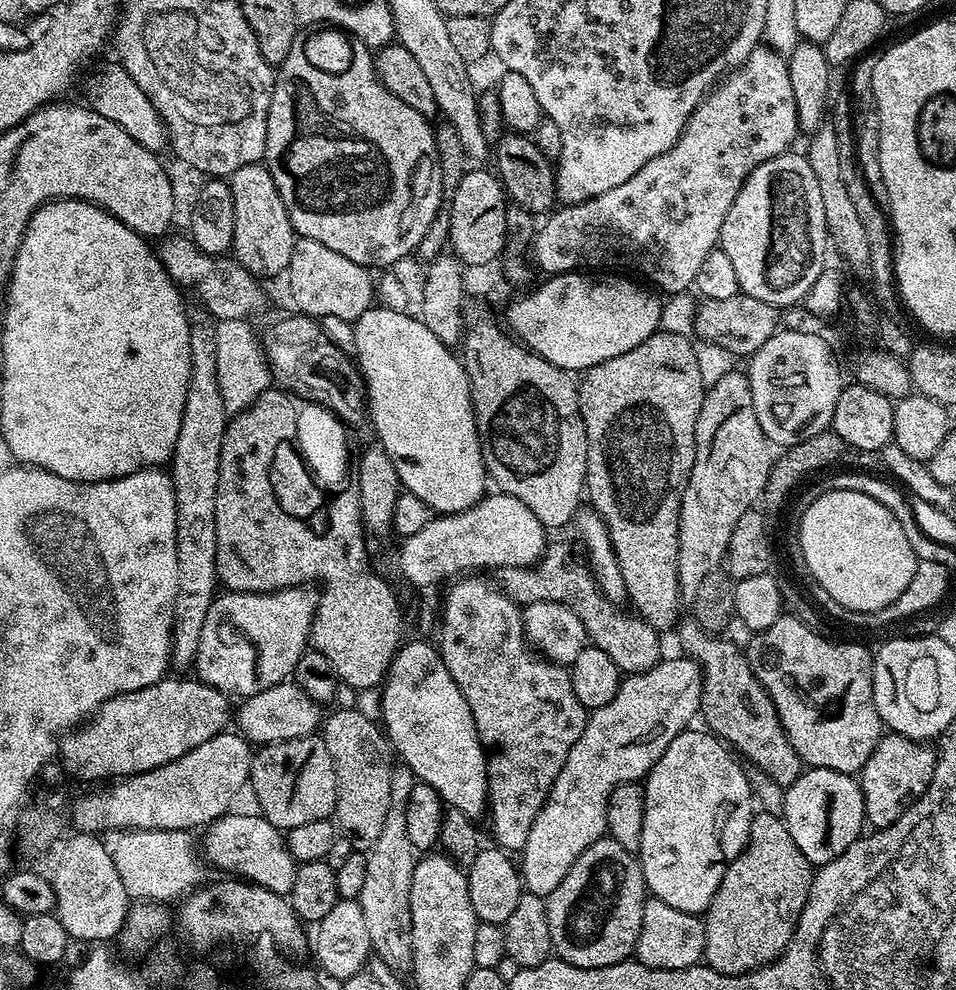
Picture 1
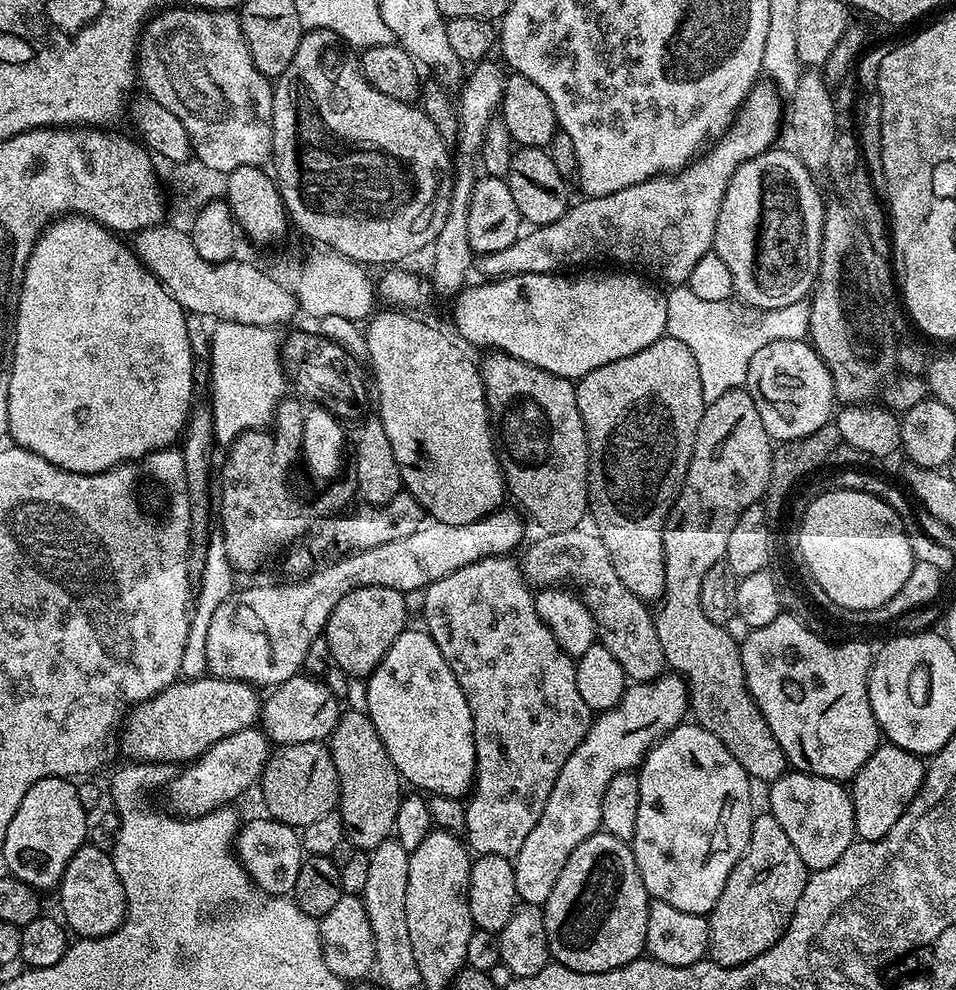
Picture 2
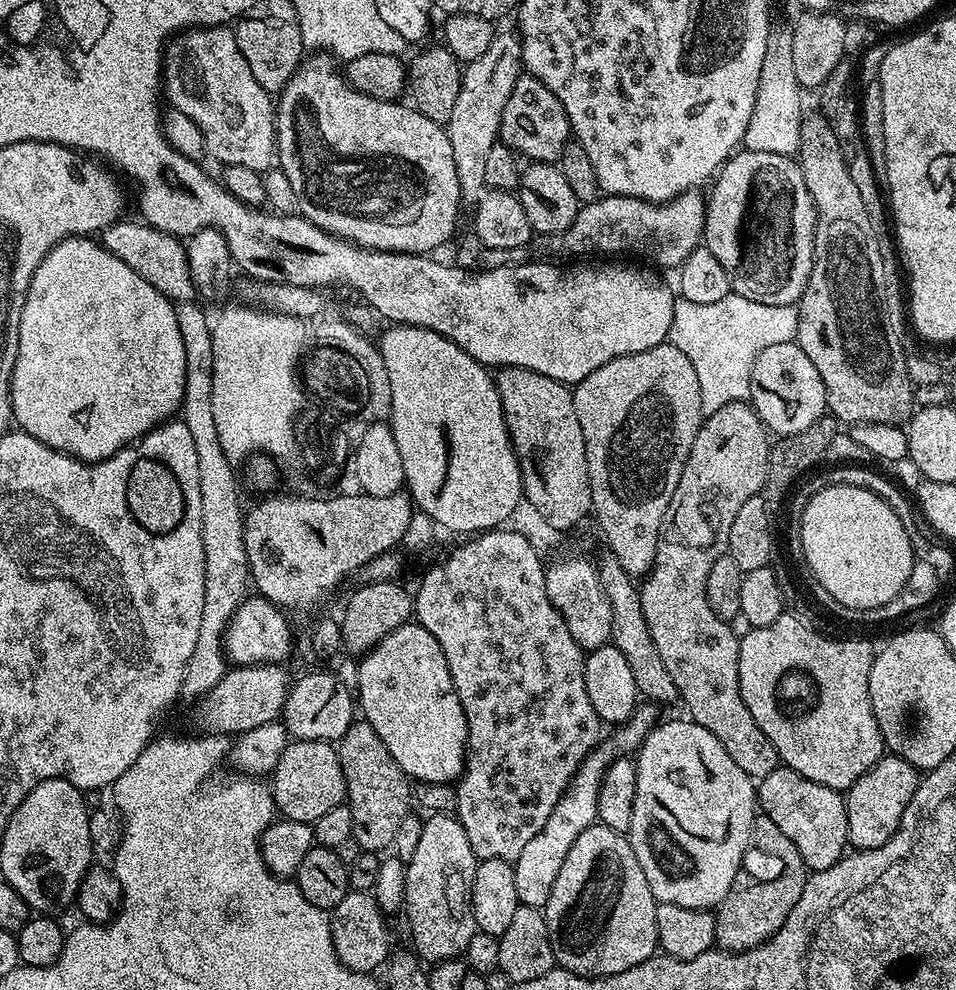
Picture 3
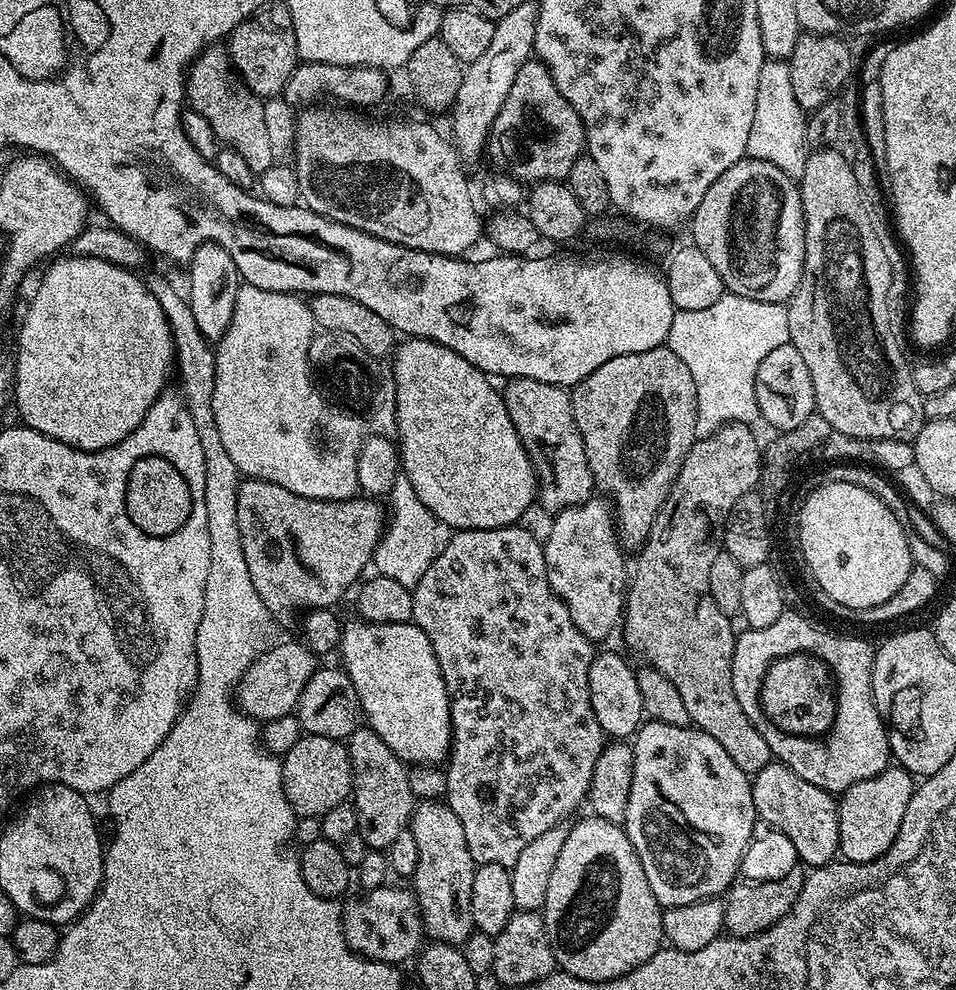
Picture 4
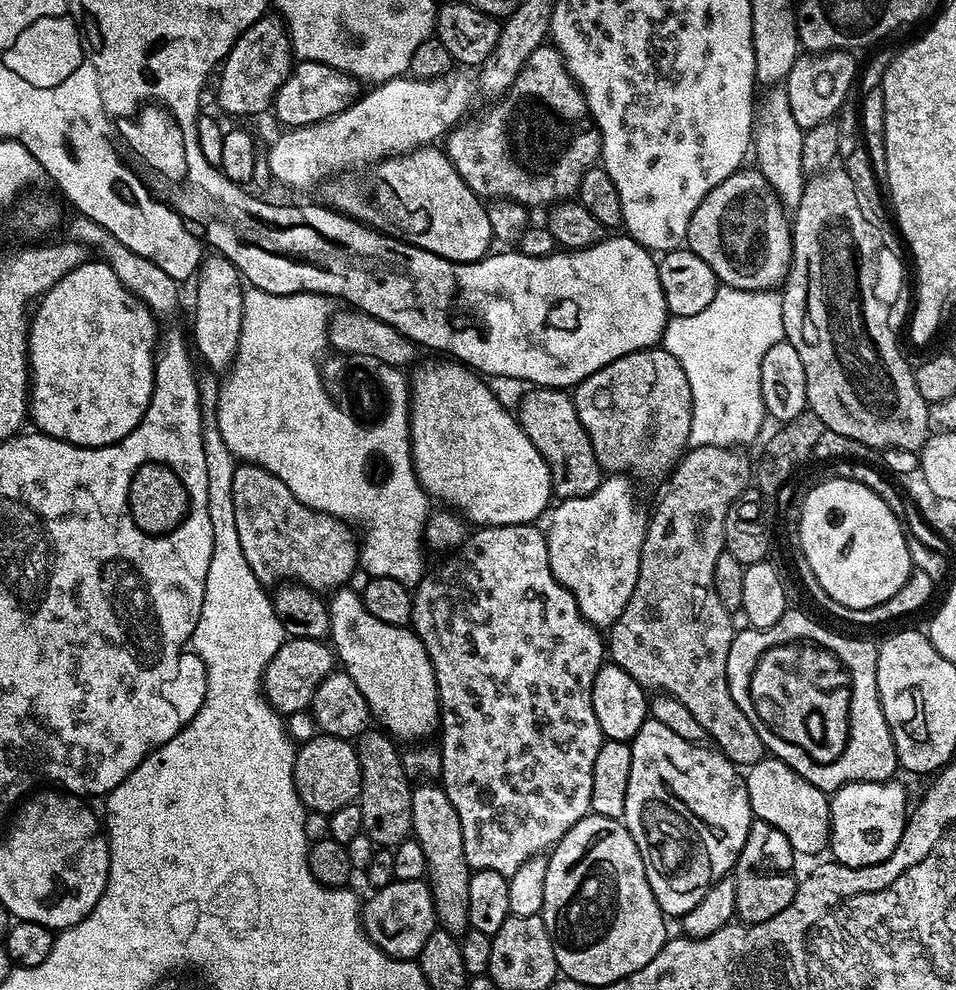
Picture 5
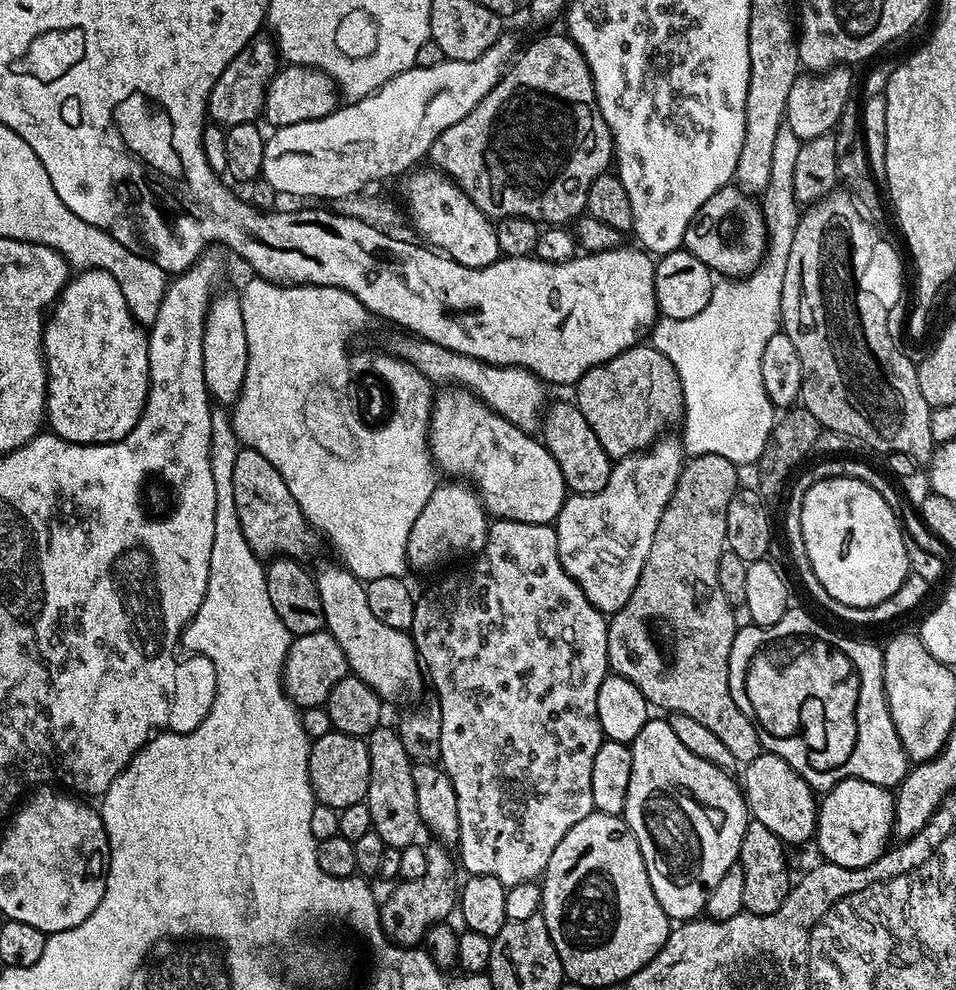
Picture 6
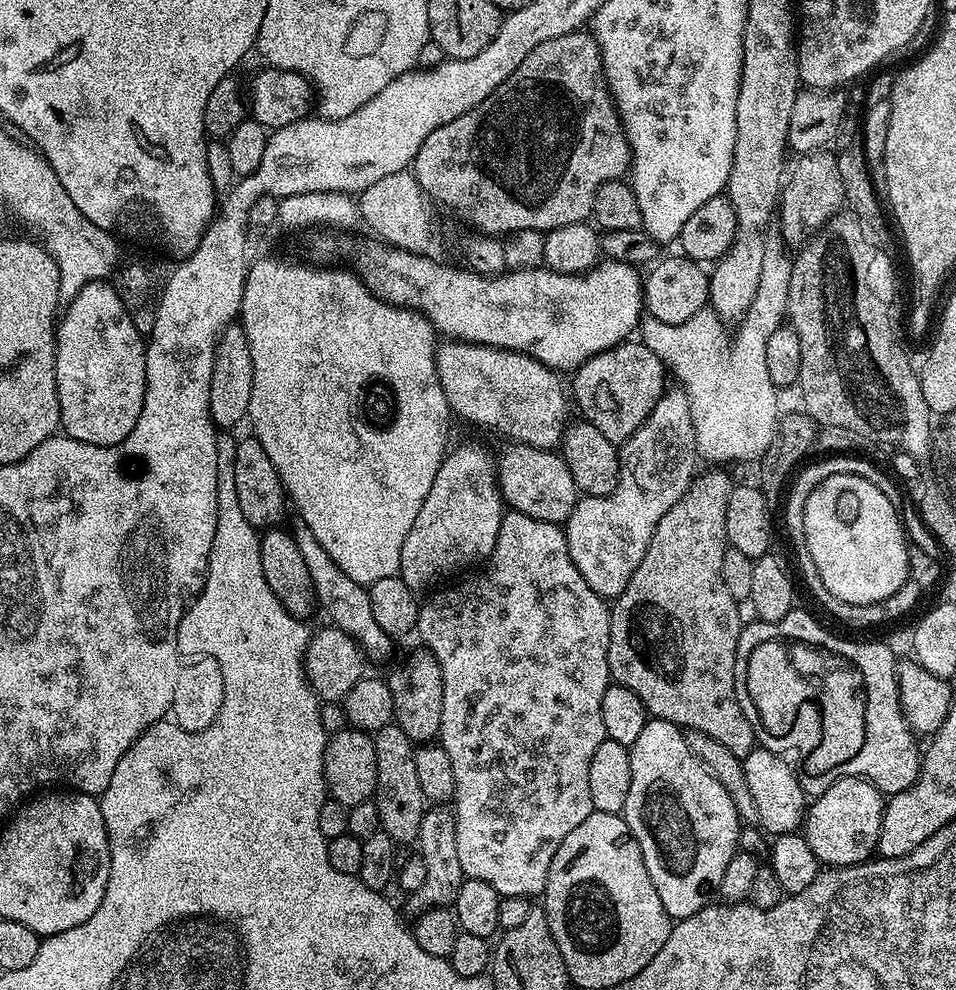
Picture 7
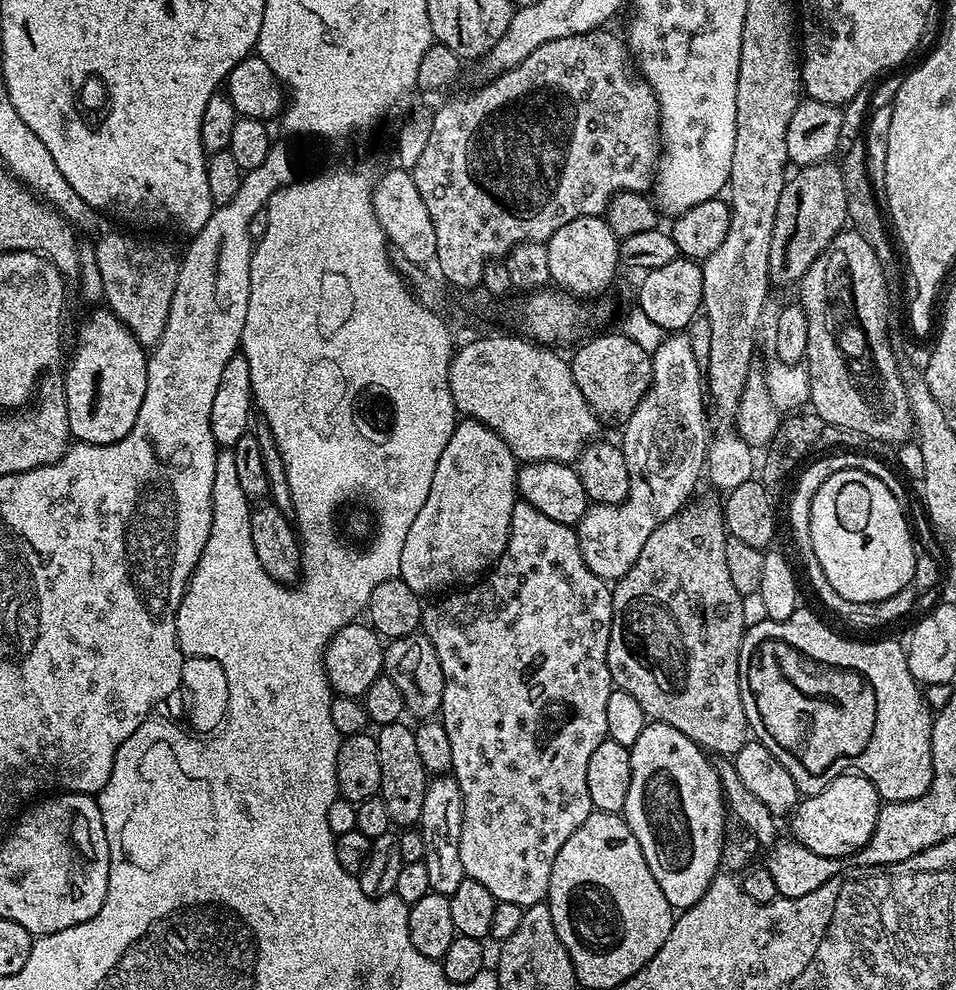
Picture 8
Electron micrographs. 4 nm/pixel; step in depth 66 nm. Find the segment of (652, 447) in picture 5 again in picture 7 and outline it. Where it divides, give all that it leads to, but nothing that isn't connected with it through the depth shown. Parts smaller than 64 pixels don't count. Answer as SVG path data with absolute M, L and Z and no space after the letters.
M625 342L600 352L575 369L572 384L570 380L570 396L575 407L576 404L580 407L579 415L588 423L598 426L598 431L617 446L631 438L634 430L646 422L650 410L654 410L658 398L666 391L664 361L643 342L632 343Z

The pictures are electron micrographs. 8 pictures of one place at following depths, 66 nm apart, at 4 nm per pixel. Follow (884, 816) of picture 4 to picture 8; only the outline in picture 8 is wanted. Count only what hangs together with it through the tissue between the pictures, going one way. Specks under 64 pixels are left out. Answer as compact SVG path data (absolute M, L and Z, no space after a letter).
M859 774L839 776L831 780L818 794L804 796L792 809L790 813L790 821L792 820L791 839L797 840L802 846L812 850L814 854L825 855L826 858L852 858L860 848L866 846L871 835L874 834L881 805L882 801L880 795L876 793L876 787L867 778Z

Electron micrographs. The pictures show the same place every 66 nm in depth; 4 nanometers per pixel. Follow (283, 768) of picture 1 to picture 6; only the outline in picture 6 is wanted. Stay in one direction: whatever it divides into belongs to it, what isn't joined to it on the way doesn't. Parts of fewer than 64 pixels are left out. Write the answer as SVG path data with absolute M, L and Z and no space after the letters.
M335 730L312 740L310 750L310 782L319 803L337 810L363 804L370 786L370 750L363 736L351 736Z

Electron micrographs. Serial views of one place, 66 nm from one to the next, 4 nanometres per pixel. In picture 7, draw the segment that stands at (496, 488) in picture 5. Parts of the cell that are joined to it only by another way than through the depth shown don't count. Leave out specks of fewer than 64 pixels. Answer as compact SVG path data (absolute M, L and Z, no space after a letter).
M515 442L507 446L509 448L498 456L498 483L505 505L511 511L530 514L530 518L563 525L570 518L578 499L576 483L563 455L546 448L531 448Z

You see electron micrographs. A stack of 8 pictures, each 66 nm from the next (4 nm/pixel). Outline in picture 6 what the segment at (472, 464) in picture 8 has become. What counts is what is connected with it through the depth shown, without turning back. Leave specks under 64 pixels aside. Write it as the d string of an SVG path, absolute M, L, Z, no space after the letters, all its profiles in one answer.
M467 482L437 483L426 506L422 506L422 514L418 514L417 520L414 521L414 530L410 530L410 542L406 542L409 569L413 573L415 571L428 572L431 568L446 563L447 560L478 554L484 549L489 523L490 517L484 510L480 493L471 484Z

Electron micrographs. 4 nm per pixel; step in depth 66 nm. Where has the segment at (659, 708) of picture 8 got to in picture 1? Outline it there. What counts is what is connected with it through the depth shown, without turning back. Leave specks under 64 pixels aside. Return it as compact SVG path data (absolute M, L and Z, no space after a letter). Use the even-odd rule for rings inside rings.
M739 370L722 374L705 391L696 423L694 466L680 499L677 568L681 589L695 589L706 574L725 563L730 534L738 518L763 497L774 459L771 450L754 410L747 375ZM691 618L679 621L679 632L680 644L684 647L681 648L683 655L692 657L697 664L702 666L704 681L698 716L701 721L704 719L703 727L735 749L745 761L748 759L755 771L764 772L772 781L781 786L793 784L802 771L800 759L798 754L794 754L794 746L790 746L790 738L786 738L782 730L782 724L774 710L774 702L770 694L764 689L762 682L758 682L754 670L749 666L745 649L734 646L726 638L714 638L713 633L707 632L698 621Z

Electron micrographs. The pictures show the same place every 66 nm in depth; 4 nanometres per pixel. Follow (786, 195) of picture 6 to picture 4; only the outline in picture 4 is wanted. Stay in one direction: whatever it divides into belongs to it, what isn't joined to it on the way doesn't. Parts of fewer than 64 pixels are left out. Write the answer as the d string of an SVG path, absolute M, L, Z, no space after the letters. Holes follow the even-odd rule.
M765 59L762 70L758 70L758 99L754 102L754 122L750 125L747 155L774 162L778 170L798 178L806 166L807 144L808 116L806 109L798 106L798 98L794 98L794 82L790 78L788 61ZM726 294L704 312L685 312L684 336L675 337L672 352L686 362L694 374L698 394L697 437L717 432L724 424L752 422L760 416L756 401L758 366L770 350L790 341L790 318L784 304L758 302L745 296ZM696 323L702 327L696 332ZM696 336L696 340L694 339ZM688 339L688 340L687 340Z

